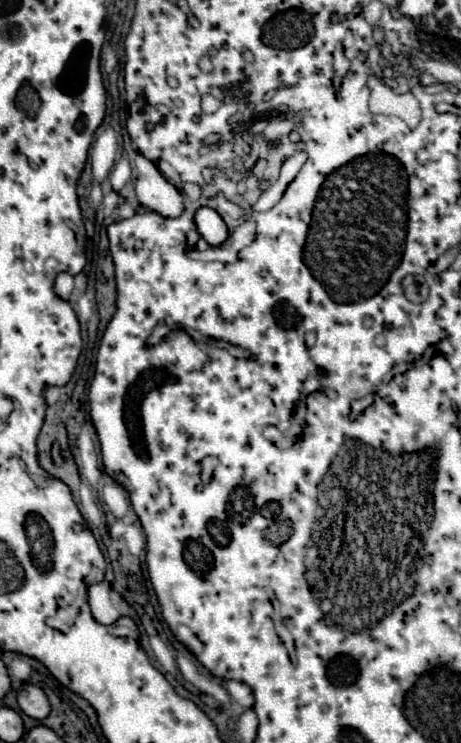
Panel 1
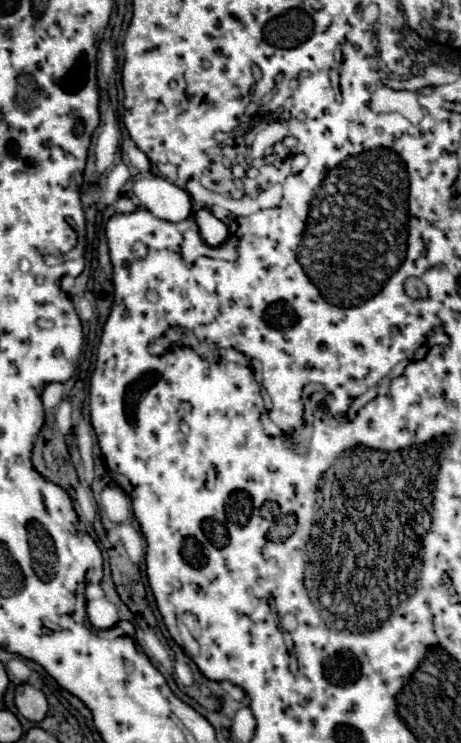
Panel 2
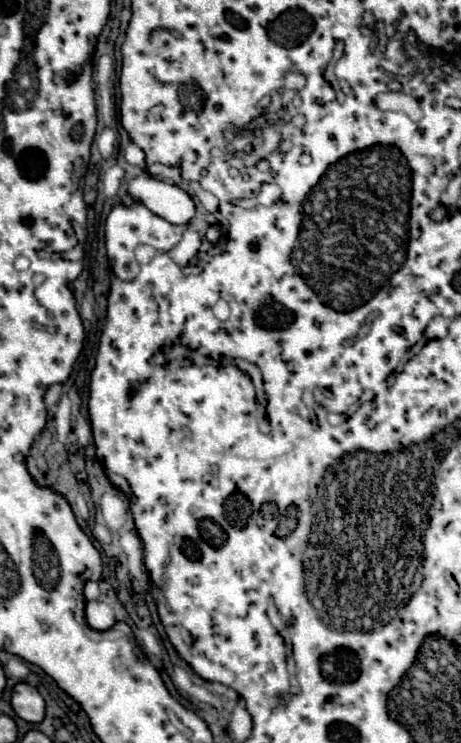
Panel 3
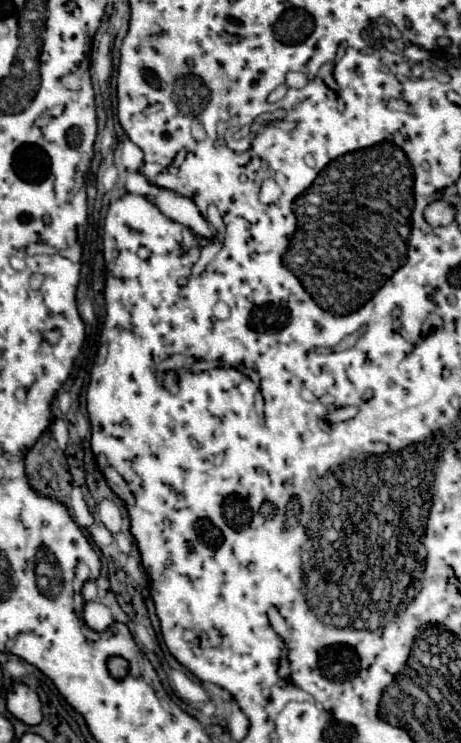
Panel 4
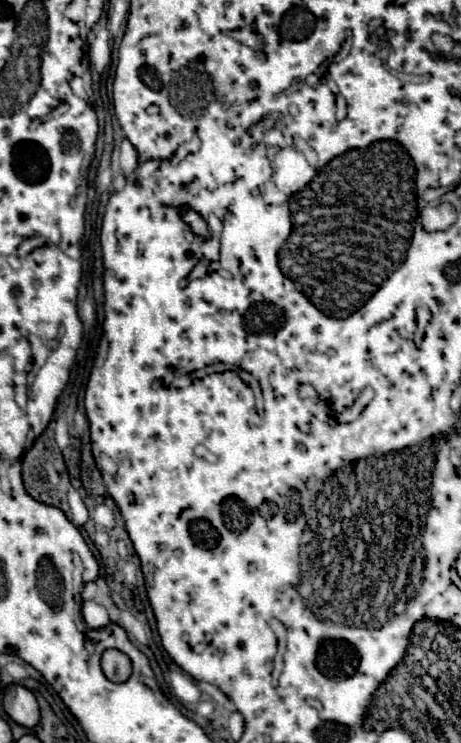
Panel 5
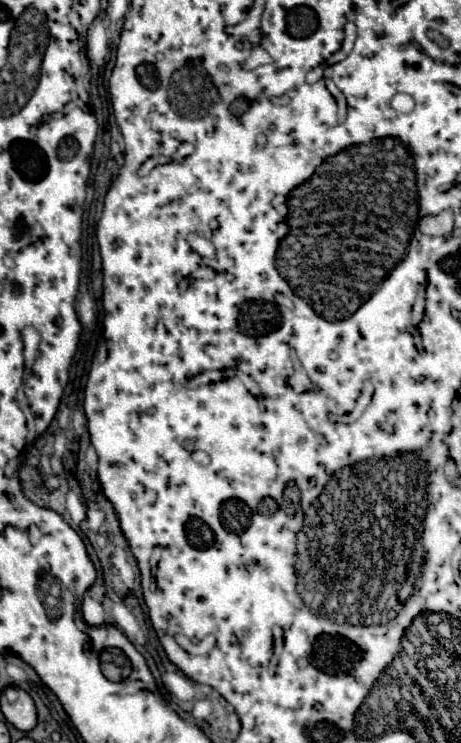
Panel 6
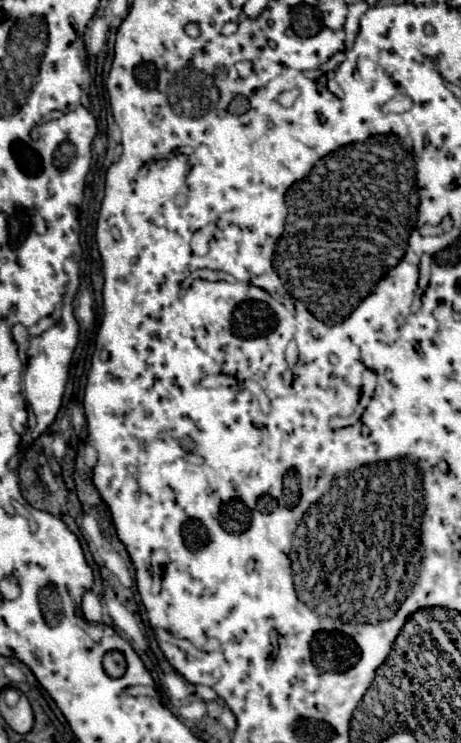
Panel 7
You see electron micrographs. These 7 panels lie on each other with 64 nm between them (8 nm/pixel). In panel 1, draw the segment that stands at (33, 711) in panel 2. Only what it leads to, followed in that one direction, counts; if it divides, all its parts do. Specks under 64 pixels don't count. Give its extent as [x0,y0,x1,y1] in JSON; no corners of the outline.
[18,684,50,720]

